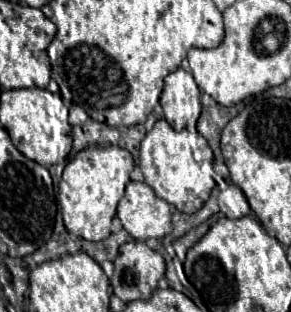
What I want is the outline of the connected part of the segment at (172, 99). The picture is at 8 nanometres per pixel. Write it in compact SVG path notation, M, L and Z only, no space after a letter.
M178 68L164 78L164 90L160 96L166 122L174 130L194 128L202 110L200 90L190 72Z

